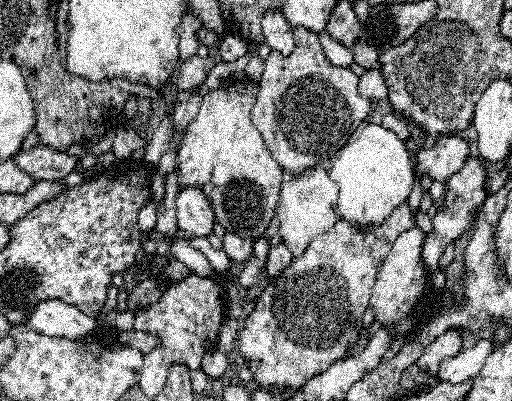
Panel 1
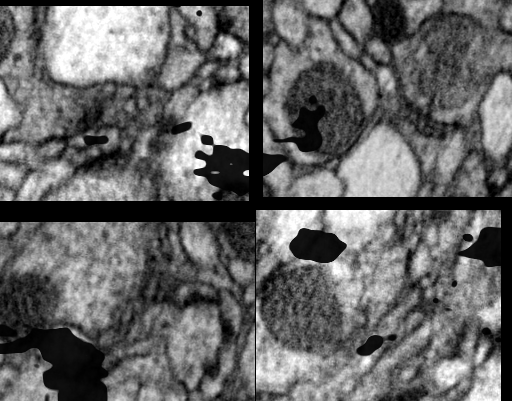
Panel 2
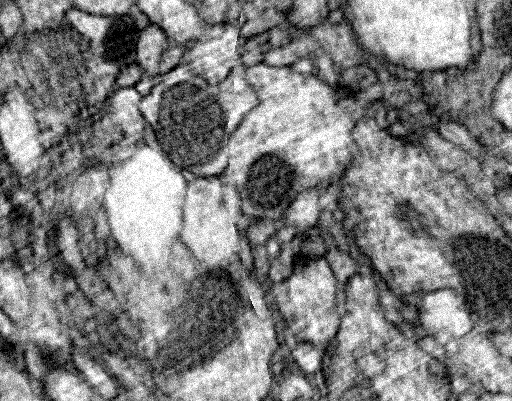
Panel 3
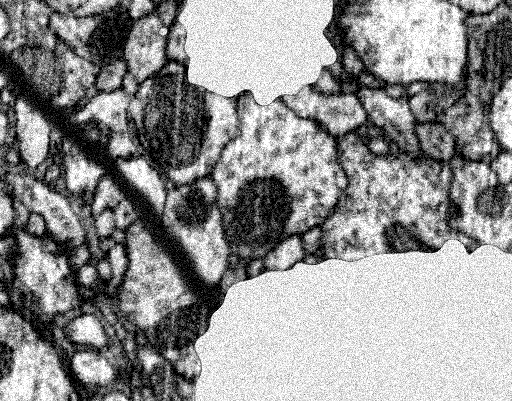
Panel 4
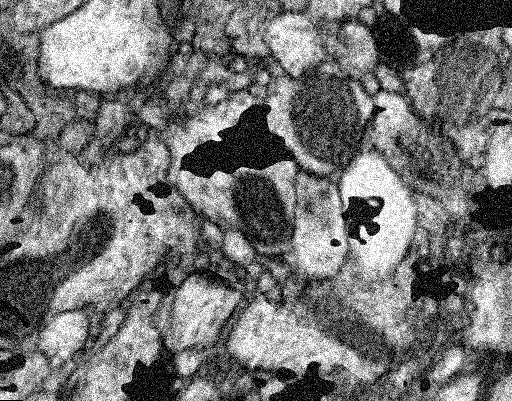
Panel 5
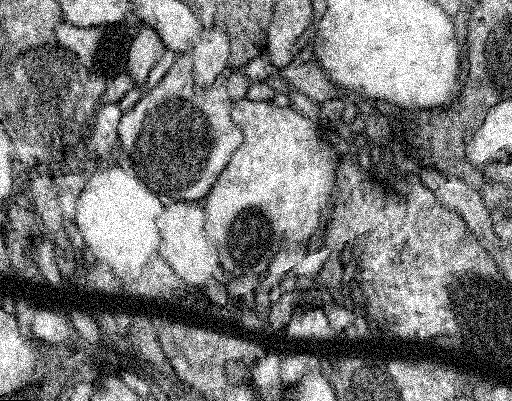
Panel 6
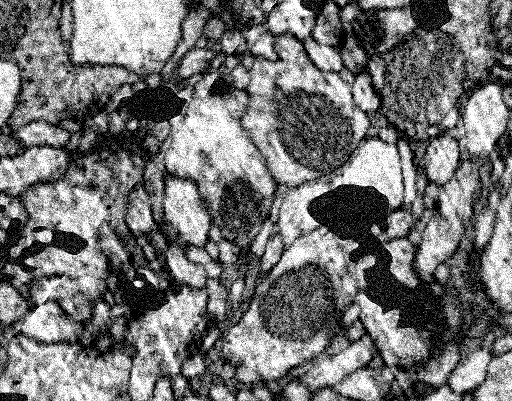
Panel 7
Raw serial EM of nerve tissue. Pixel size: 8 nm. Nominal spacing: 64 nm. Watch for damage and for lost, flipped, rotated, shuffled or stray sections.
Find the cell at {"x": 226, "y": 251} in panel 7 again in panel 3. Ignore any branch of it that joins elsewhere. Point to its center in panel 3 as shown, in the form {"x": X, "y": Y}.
{"x": 258, "y": 234}

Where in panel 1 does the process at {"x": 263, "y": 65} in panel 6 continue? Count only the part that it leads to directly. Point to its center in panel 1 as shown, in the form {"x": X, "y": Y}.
{"x": 231, "y": 47}

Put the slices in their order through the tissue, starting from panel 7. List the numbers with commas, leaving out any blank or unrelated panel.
7, 1, 2, 6, 3, 5, 4

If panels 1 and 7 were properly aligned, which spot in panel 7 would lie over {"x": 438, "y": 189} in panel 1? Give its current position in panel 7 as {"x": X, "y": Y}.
{"x": 428, "y": 204}

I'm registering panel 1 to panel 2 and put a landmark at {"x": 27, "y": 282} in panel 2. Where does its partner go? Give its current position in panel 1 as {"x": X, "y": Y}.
{"x": 19, "y": 265}

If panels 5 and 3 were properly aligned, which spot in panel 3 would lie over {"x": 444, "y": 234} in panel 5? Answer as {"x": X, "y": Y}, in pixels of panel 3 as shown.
{"x": 78, "y": 230}

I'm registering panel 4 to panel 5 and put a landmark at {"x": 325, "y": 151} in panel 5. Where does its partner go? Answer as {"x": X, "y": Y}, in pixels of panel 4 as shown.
{"x": 179, "y": 159}

